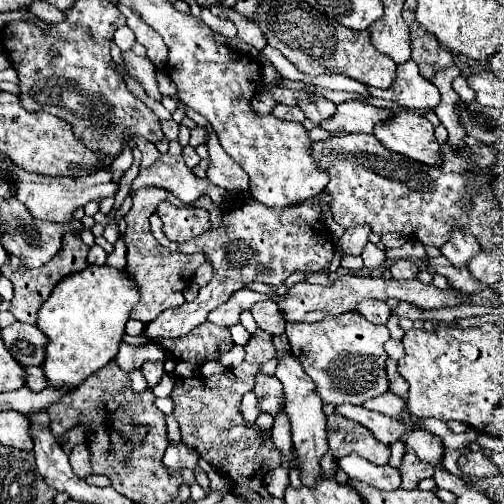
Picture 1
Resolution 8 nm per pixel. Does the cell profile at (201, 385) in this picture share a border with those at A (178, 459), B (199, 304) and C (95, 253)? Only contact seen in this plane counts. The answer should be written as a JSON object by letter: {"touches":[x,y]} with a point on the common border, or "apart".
{"A":{"touches":[192,447]},"B":"apart","C":"apart"}

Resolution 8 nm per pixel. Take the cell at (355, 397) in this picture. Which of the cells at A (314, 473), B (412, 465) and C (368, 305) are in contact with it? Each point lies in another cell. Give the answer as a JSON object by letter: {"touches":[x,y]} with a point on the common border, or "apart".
{"A":{"touches":[307,376]},"B":"apart","C":{"touches":[367,319]}}

